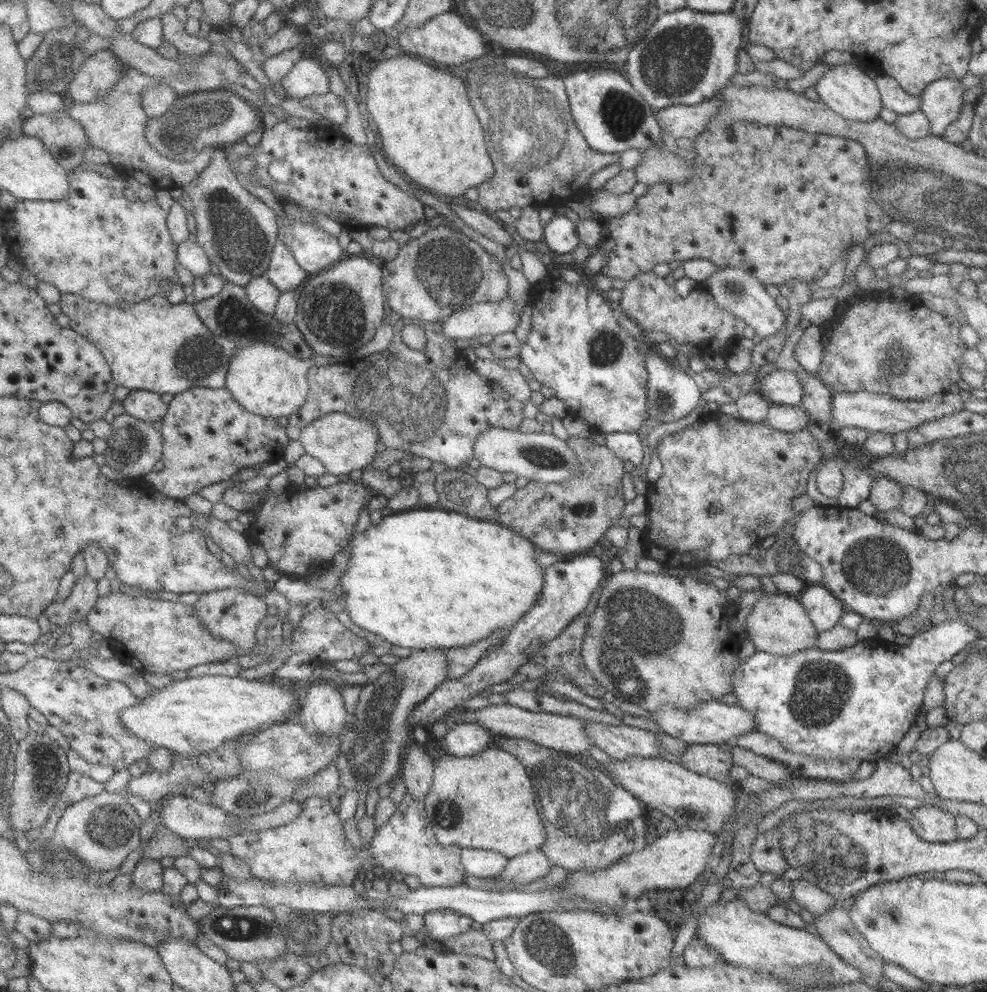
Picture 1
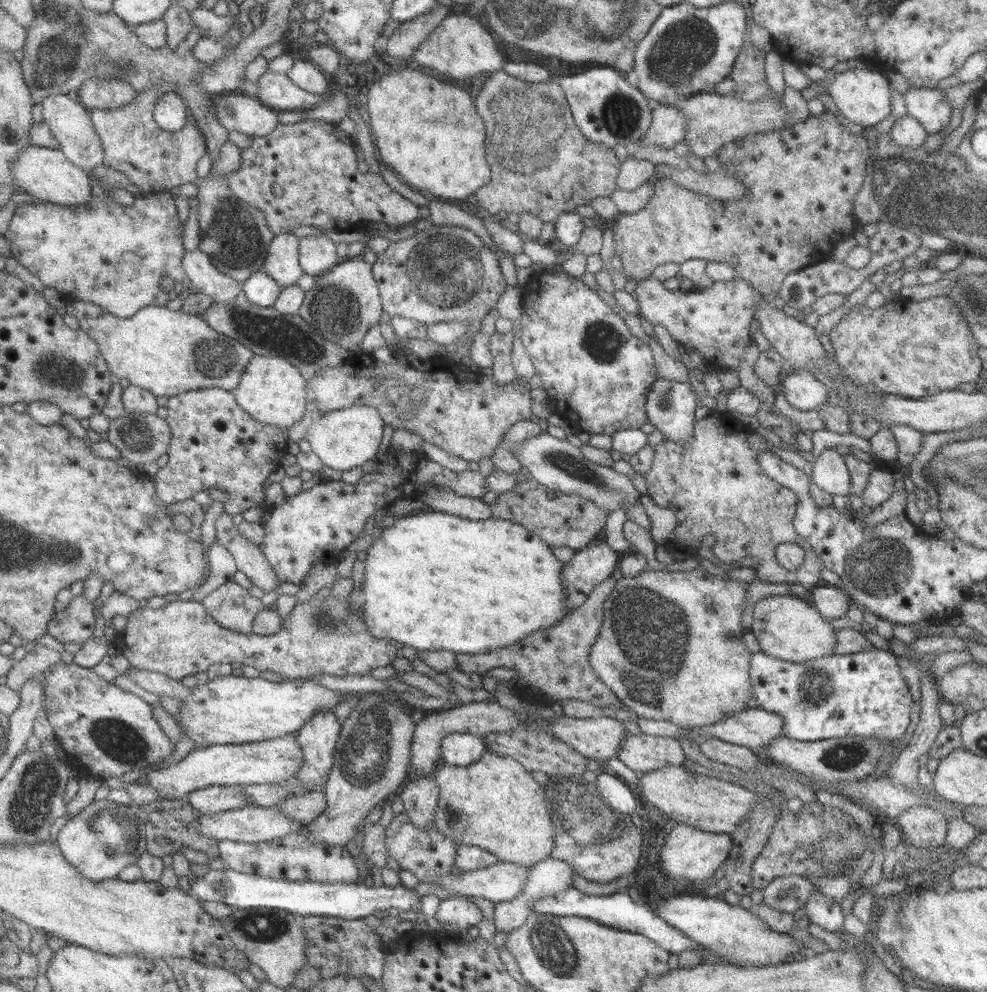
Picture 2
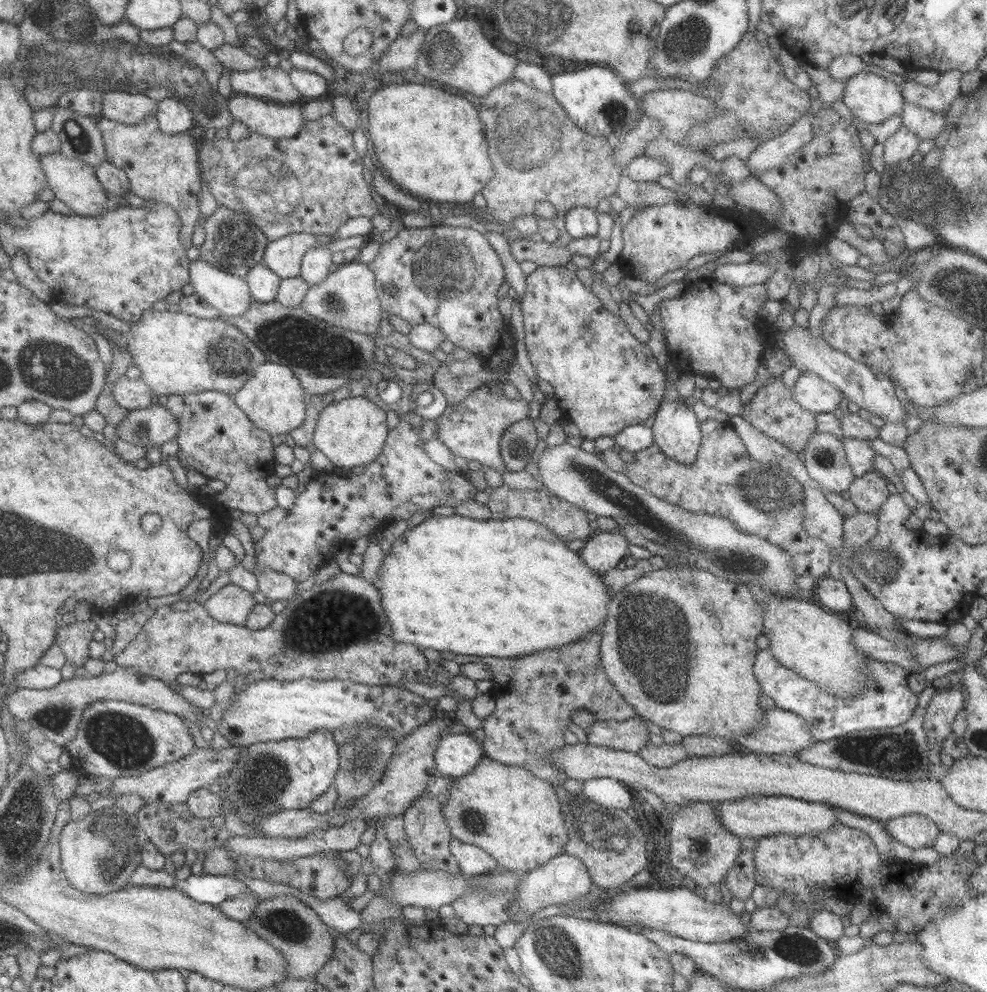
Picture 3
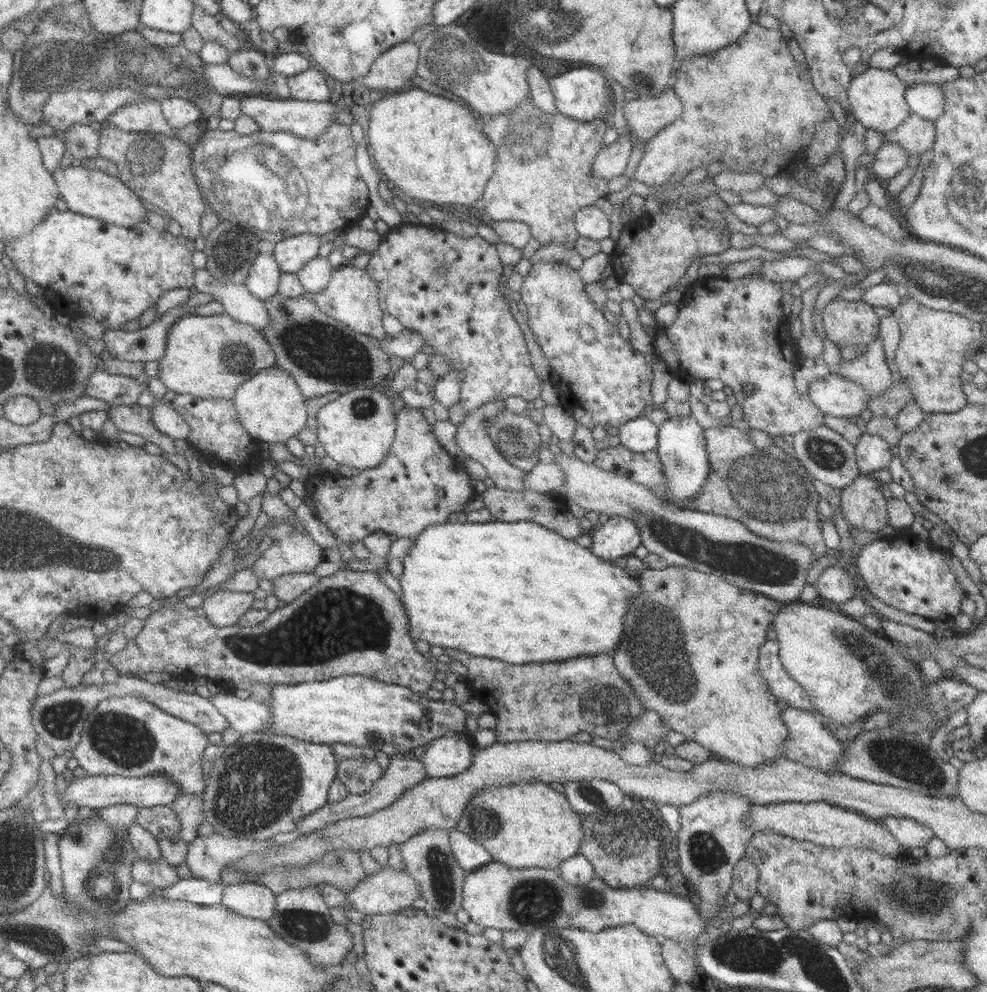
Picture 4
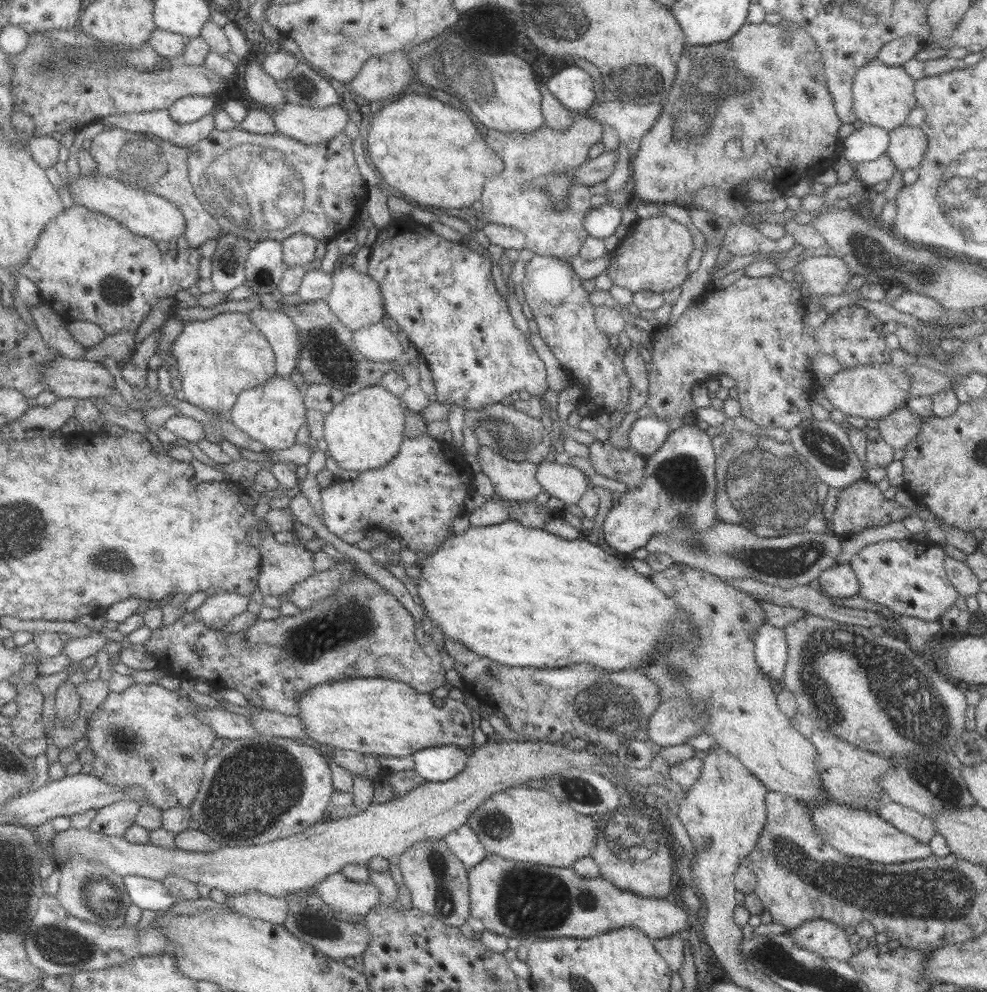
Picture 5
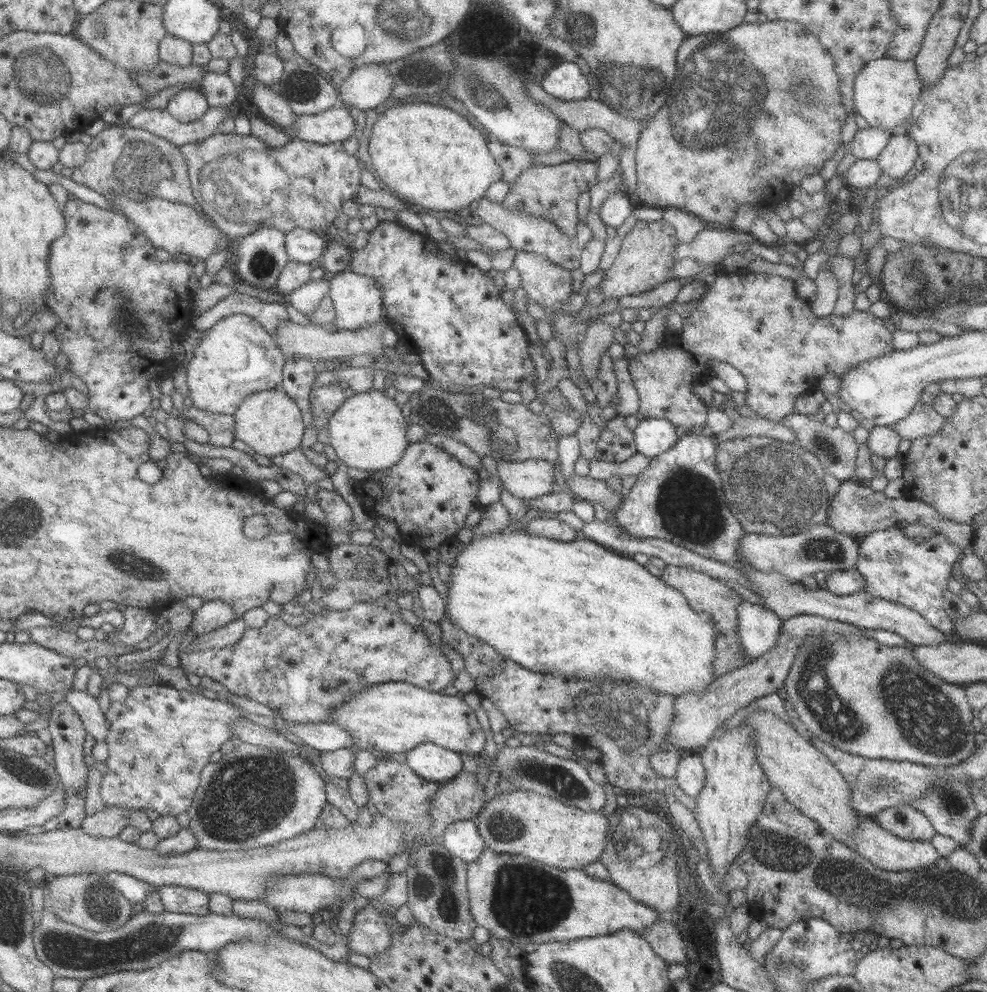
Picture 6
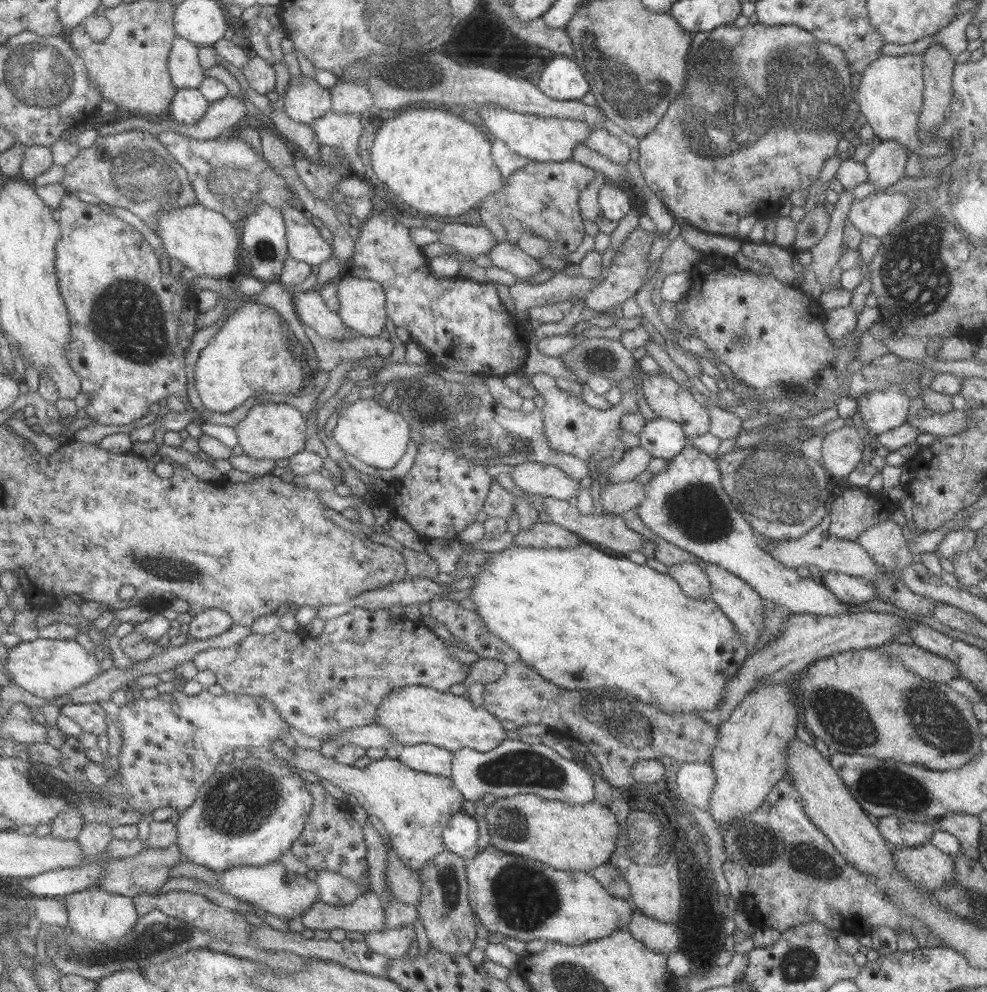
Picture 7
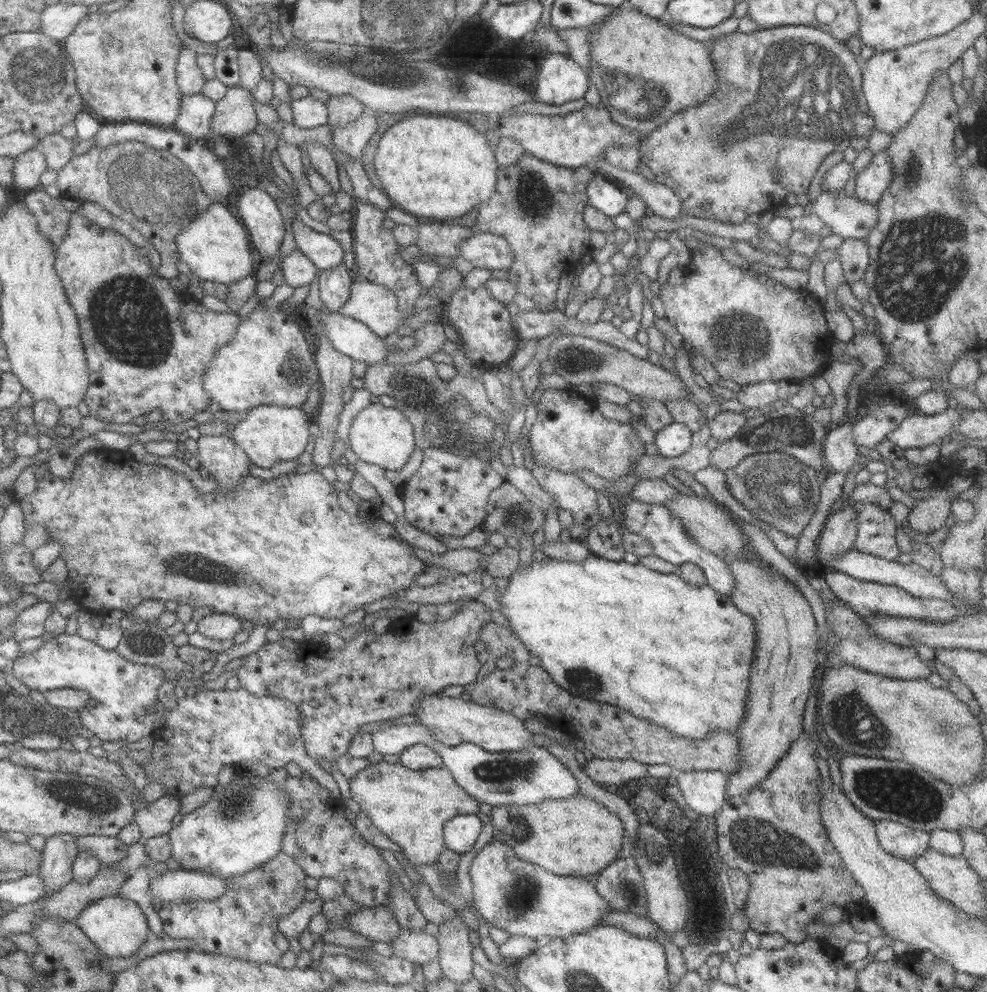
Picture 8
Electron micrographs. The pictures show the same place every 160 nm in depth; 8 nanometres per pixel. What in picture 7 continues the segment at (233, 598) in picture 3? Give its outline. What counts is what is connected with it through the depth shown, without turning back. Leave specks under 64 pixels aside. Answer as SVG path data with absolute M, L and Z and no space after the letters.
M211 608L201 614L196 614L188 625L188 638L207 640L207 638L217 637L217 634L227 632L234 623L225 611Z

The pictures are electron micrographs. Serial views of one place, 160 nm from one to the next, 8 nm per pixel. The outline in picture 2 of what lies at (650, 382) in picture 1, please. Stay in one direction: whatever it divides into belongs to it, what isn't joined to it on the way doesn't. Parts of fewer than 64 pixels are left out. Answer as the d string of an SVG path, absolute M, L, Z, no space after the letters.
M657 377L652 382L644 402L647 422L666 436L667 441L681 444L692 439L694 412L697 406L696 394L693 392L688 382L675 382L663 377Z

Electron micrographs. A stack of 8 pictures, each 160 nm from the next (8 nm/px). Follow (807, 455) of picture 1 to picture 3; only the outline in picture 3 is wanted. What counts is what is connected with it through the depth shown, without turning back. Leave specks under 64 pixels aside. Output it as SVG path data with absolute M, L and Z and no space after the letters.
M703 420L699 423L700 445L696 459L688 465L674 461L666 457L661 449L651 443L647 448L635 453L633 463L625 463L624 474L630 478L635 486L640 486L649 494L678 506L691 514L705 513L719 515L725 520L730 520L739 532L743 534L758 535L767 542L782 548L791 554L790 562L792 573L795 577L810 576L816 584L822 578L828 576L829 550L828 546L818 538L809 536L801 526L802 496L800 484L787 472L773 468L773 465L762 465L753 460L746 451L740 435L735 432L729 421L717 422L717 420Z

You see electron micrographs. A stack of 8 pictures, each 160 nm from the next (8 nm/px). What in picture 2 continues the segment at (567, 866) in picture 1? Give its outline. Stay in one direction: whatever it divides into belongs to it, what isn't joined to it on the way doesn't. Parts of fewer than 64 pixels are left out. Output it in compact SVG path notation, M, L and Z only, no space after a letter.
M631 826L631 832L627 830L625 834L621 834L619 838L615 838L609 844L589 844L585 848L575 846L575 842L565 832L557 830L557 834L554 834L553 848L548 856L566 862L574 874L578 874L587 881L603 883L610 882L619 876L628 875L631 872L638 872L639 846L641 846L641 834L633 826Z

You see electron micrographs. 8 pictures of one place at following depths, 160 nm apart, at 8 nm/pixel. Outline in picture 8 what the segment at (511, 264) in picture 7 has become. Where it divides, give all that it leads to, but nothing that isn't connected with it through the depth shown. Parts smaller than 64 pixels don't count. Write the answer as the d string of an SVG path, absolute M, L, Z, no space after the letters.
M476 230L460 245L460 256L471 262L474 268L501 270L511 266L514 254L508 242L491 233Z

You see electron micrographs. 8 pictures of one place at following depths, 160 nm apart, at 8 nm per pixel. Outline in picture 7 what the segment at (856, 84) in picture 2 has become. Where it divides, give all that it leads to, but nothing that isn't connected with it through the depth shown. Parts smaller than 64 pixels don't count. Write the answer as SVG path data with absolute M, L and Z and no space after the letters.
M903 53L902 55L879 55L860 73L855 100L858 102L860 114L873 129L874 137L880 141L899 142L910 153L920 157L944 155L946 146L937 143L925 144L916 138L917 124L922 107L922 55Z

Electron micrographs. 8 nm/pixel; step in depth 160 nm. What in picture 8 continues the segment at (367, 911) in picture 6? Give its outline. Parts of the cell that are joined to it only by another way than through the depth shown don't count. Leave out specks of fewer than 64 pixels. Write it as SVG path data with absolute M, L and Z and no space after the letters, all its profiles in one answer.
M401 928L398 935L389 943L393 957L407 959L420 965L429 960L437 961L437 941L433 935L425 934L424 931L415 932Z

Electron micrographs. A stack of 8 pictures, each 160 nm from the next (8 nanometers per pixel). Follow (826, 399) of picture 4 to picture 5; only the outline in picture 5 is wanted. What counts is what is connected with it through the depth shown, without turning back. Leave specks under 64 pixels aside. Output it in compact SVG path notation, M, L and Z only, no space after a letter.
M889 361L842 368L829 376L826 382L822 386L823 396L827 398L831 408L839 410L846 417L879 420L897 407L905 406L907 402L904 398L909 384L908 374L902 366L891 367Z

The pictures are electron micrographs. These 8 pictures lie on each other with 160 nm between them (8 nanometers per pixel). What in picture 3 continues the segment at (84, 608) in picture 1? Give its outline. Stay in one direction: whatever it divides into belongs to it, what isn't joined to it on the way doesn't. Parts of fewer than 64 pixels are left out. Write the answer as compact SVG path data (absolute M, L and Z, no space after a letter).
M90 619L67 625L58 624L54 644L74 670L83 666L85 660L90 658L87 654L87 646L92 641L94 630L97 630L97 627Z

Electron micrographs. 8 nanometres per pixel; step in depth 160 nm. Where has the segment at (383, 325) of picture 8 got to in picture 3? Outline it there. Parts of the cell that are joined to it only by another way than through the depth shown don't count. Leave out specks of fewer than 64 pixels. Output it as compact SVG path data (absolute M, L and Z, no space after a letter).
M358 260L341 263L334 267L320 284L310 286L304 294L300 307L309 316L326 322L328 325L371 336L378 328L382 312L376 293L374 275Z

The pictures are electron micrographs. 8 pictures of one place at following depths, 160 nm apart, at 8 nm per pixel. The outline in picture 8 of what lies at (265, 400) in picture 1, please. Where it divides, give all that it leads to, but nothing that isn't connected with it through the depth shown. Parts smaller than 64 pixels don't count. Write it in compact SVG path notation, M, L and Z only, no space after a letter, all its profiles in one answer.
M259 405L246 411L243 418L231 427L232 440L251 463L269 468L273 462L296 459L304 451L309 440L309 425L306 412L300 406Z

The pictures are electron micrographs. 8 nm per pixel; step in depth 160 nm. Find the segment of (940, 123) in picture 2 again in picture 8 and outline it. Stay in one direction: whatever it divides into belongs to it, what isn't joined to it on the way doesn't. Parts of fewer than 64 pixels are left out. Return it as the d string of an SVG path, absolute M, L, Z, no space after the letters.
M885 149L873 153L869 164L857 174L853 198L869 204L878 204L883 192L891 183L891 165Z

